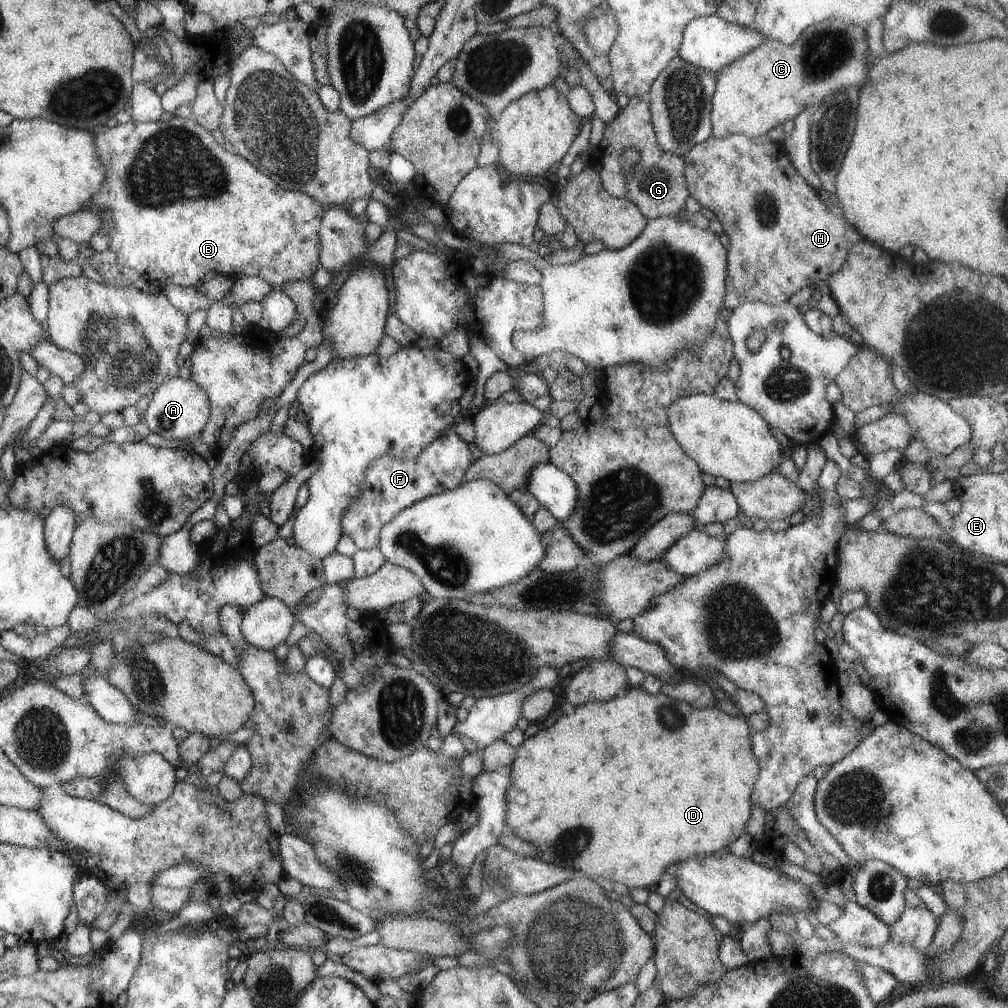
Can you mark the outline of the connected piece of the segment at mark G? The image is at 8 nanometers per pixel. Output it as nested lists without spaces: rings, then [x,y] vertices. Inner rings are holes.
[[[629,99],[625,108],[619,109],[609,124],[604,124],[600,144],[589,156],[588,165],[598,175],[601,189],[608,196],[627,197],[647,220],[673,217],[683,208],[685,200],[690,196],[683,177],[683,160],[660,150],[650,124],[648,102],[645,100]],[[625,145],[634,147],[640,155],[639,163],[634,167],[631,177],[623,177],[618,166],[618,157]]]

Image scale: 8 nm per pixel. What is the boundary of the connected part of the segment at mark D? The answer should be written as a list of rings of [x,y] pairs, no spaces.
[[[629,686],[625,694],[613,696],[605,701],[588,701],[575,707],[573,714],[561,714],[549,728],[543,728],[522,741],[515,748],[516,756],[510,765],[510,786],[506,793],[504,813],[505,832],[531,842],[538,851],[541,861],[577,870],[587,879],[600,876],[612,884],[619,882],[629,888],[656,884],[664,871],[691,855],[713,855],[728,847],[744,831],[751,812],[753,782],[759,773],[756,759],[750,752],[750,731],[746,718],[737,714],[729,716],[714,707],[693,707],[685,702],[657,692],[650,694],[640,687]]]

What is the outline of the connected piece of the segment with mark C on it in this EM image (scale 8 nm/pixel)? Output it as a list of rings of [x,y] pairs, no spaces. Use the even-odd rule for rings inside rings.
[[[832,17],[810,25],[789,45],[783,45],[774,39],[764,39],[759,45],[722,67],[715,76],[714,92],[709,102],[711,135],[716,138],[734,133],[742,133],[747,137],[766,135],[770,129],[795,119],[808,107],[816,107],[831,94],[850,87],[859,90],[867,82],[869,68],[864,29],[846,19]]]

